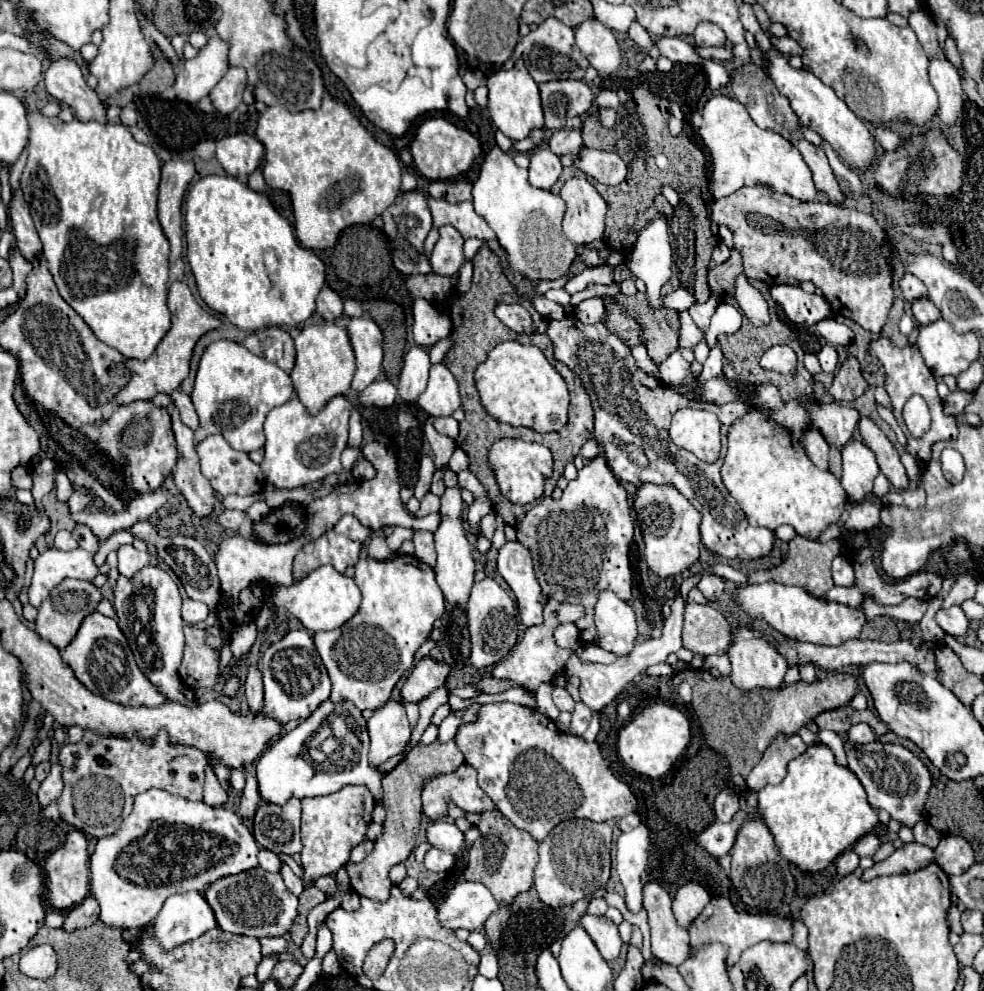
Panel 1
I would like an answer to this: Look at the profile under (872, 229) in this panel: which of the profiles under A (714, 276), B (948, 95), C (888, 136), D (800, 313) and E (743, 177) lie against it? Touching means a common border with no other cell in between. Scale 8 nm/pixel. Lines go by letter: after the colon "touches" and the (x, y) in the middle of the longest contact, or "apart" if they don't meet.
A: touches (741, 258)
B: apart
C: apart
D: touches (828, 304)
E: touches (769, 188)

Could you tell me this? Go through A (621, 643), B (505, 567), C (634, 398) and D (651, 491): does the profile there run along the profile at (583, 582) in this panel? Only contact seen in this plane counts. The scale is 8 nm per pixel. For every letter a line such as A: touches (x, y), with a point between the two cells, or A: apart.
A: touches (596, 604)
B: touches (533, 567)
C: touches (608, 466)
D: touches (632, 508)

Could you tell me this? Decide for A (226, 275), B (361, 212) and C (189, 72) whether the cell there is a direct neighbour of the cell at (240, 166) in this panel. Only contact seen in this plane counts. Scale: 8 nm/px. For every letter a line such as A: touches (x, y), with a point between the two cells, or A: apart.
A: touches (235, 176)
B: touches (262, 145)
C: apart

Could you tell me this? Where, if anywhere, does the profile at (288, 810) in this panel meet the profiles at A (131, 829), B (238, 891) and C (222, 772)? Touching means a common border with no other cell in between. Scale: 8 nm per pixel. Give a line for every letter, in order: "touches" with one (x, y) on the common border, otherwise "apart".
A: touches (253, 837)
B: apart
C: apart

